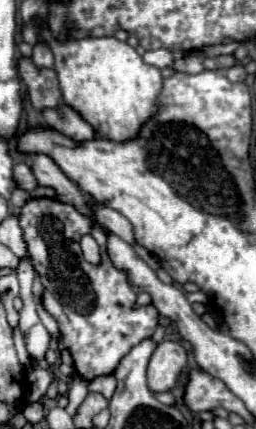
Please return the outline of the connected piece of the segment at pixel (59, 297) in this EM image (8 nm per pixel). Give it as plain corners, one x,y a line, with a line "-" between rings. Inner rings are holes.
39,197
39,199
29,199
23,207
21,207
21,219
19,225
23,227
25,233
25,241
29,247
29,257
31,263
35,267
35,271
41,275
43,285
45,285
45,293
41,297
43,307
55,317
55,321
59,323
59,329
63,333
63,341
73,357
75,369
81,377
85,377
87,381
101,377
101,375
111,375
115,371
115,367
119,365
119,361
129,353
131,347
135,347
137,343
141,343
143,339
149,339
159,323
159,313
153,305
145,305
141,309
133,309
133,303
137,301
137,293
131,287
127,273
117,269
109,255
107,255
107,237
109,233
105,231
103,225
99,225
97,221
93,221
89,215
83,215
81,211
77,211
73,205
69,203
61,203
59,199
47,199
47,197
-
83,235
91,235
99,247
101,247
101,265
91,265
83,259
83,251
81,251
81,237

